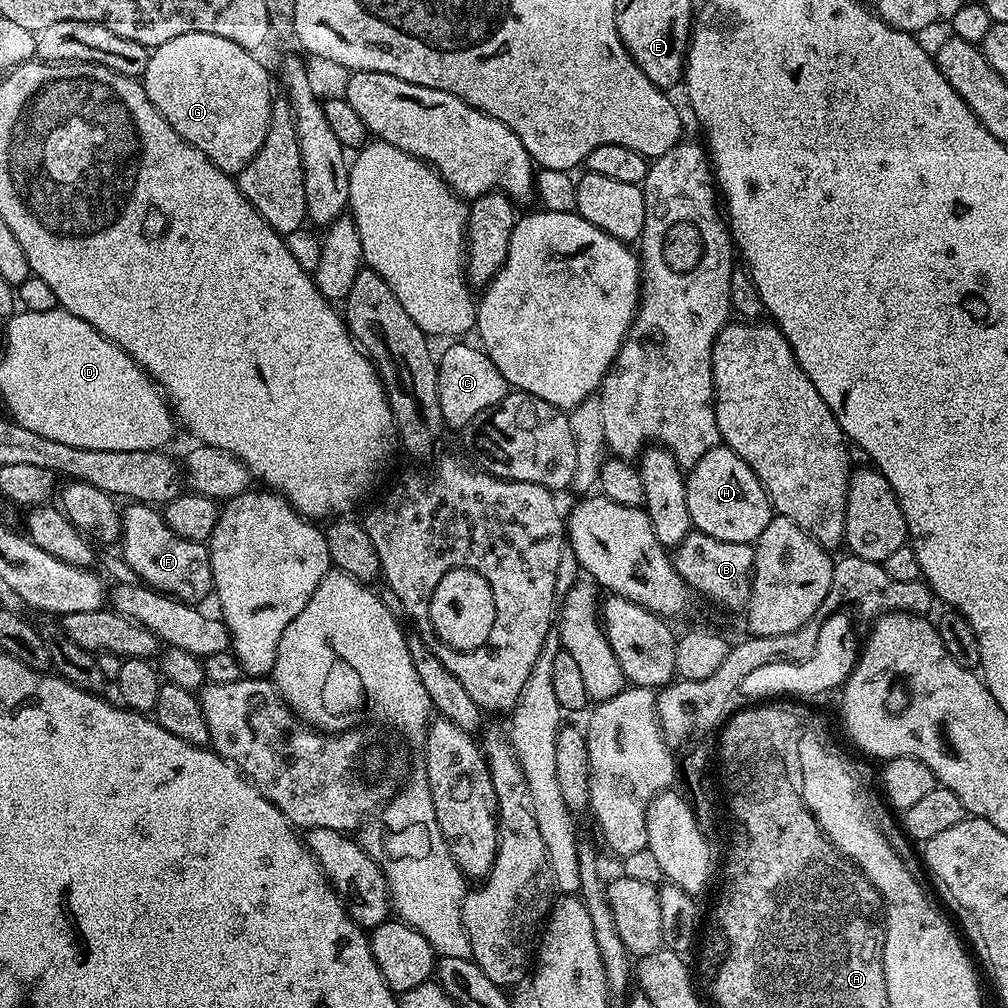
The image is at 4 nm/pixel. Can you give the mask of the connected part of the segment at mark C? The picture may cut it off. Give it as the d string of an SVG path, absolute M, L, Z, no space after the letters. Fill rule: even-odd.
M452 342L444 353L439 353L436 373L438 374L438 398L442 406L444 423L449 429L463 429L478 413L495 408L504 401L510 391L509 384L498 374L498 366L479 347L471 348L468 342Z

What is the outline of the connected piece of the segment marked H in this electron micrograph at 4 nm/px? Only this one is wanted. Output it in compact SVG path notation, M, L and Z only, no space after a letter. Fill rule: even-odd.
M727 446L706 450L706 454L687 469L684 485L693 529L722 542L752 544L774 515L766 490L754 470Z

